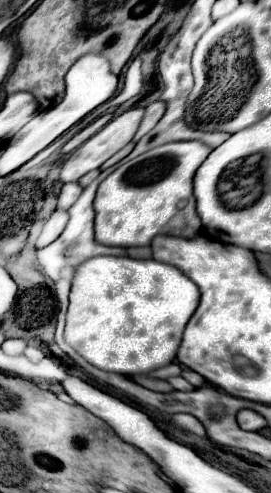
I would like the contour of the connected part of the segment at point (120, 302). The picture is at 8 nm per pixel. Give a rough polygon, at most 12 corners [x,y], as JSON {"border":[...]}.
{"border":[[92,257],[66,343],[90,365],[170,365],[200,289],[154,259]]}

